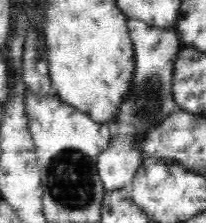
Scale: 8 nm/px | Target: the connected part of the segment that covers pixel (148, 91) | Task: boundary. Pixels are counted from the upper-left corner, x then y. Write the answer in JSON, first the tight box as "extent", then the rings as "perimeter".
{"extent":[98,17,183,191],"perimeter":[[[131,17],[128,18],[127,23],[135,53],[135,69],[128,87],[129,91],[123,97],[121,105],[117,107],[117,113],[113,118],[116,134],[110,137],[110,143],[98,157],[98,175],[106,191],[129,186],[142,165],[144,159],[142,153],[145,150],[141,148],[141,143],[145,143],[147,133],[151,133],[166,117],[178,111],[173,79],[179,51],[183,49],[179,35],[174,29],[153,28],[144,21]]]}

